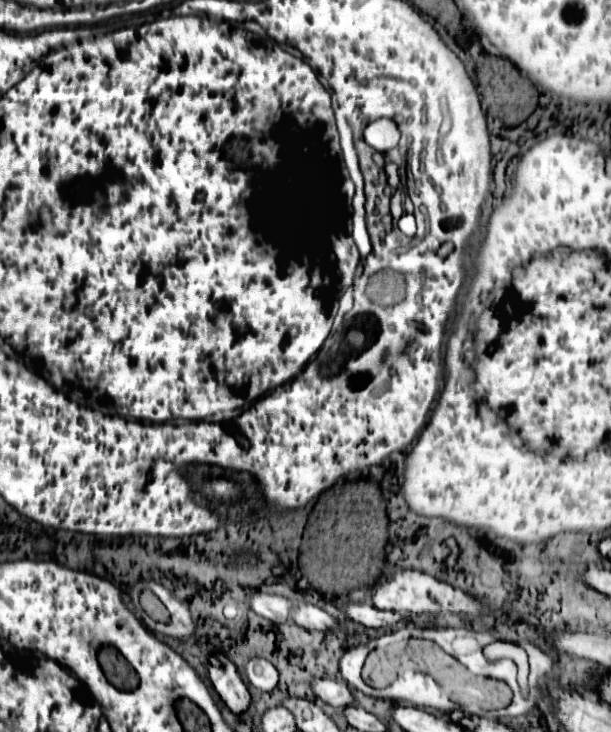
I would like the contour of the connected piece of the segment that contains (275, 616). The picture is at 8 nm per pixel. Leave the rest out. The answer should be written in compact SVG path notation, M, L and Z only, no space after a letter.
M254 592L252 598L250 598L250 608L272 620L274 624L284 624L290 620L290 608L292 608L292 602L288 598L282 598L282 596L272 596L272 594L262 594L262 592Z

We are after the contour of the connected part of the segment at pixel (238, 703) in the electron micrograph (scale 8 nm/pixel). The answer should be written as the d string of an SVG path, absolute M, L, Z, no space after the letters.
M214 654L208 664L208 674L212 680L212 686L224 700L224 704L234 712L234 714L244 714L248 712L252 704L252 696L242 682L236 666L224 656L224 654Z

